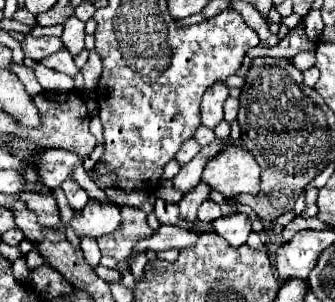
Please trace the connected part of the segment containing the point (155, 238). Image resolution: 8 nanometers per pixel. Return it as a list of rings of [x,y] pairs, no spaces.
[[[159,226],[147,240],[141,240],[139,244],[135,244],[133,252],[161,252],[161,250],[169,250],[169,248],[183,250],[183,248],[195,244],[197,238],[199,238],[199,234],[187,232],[177,226]]]

